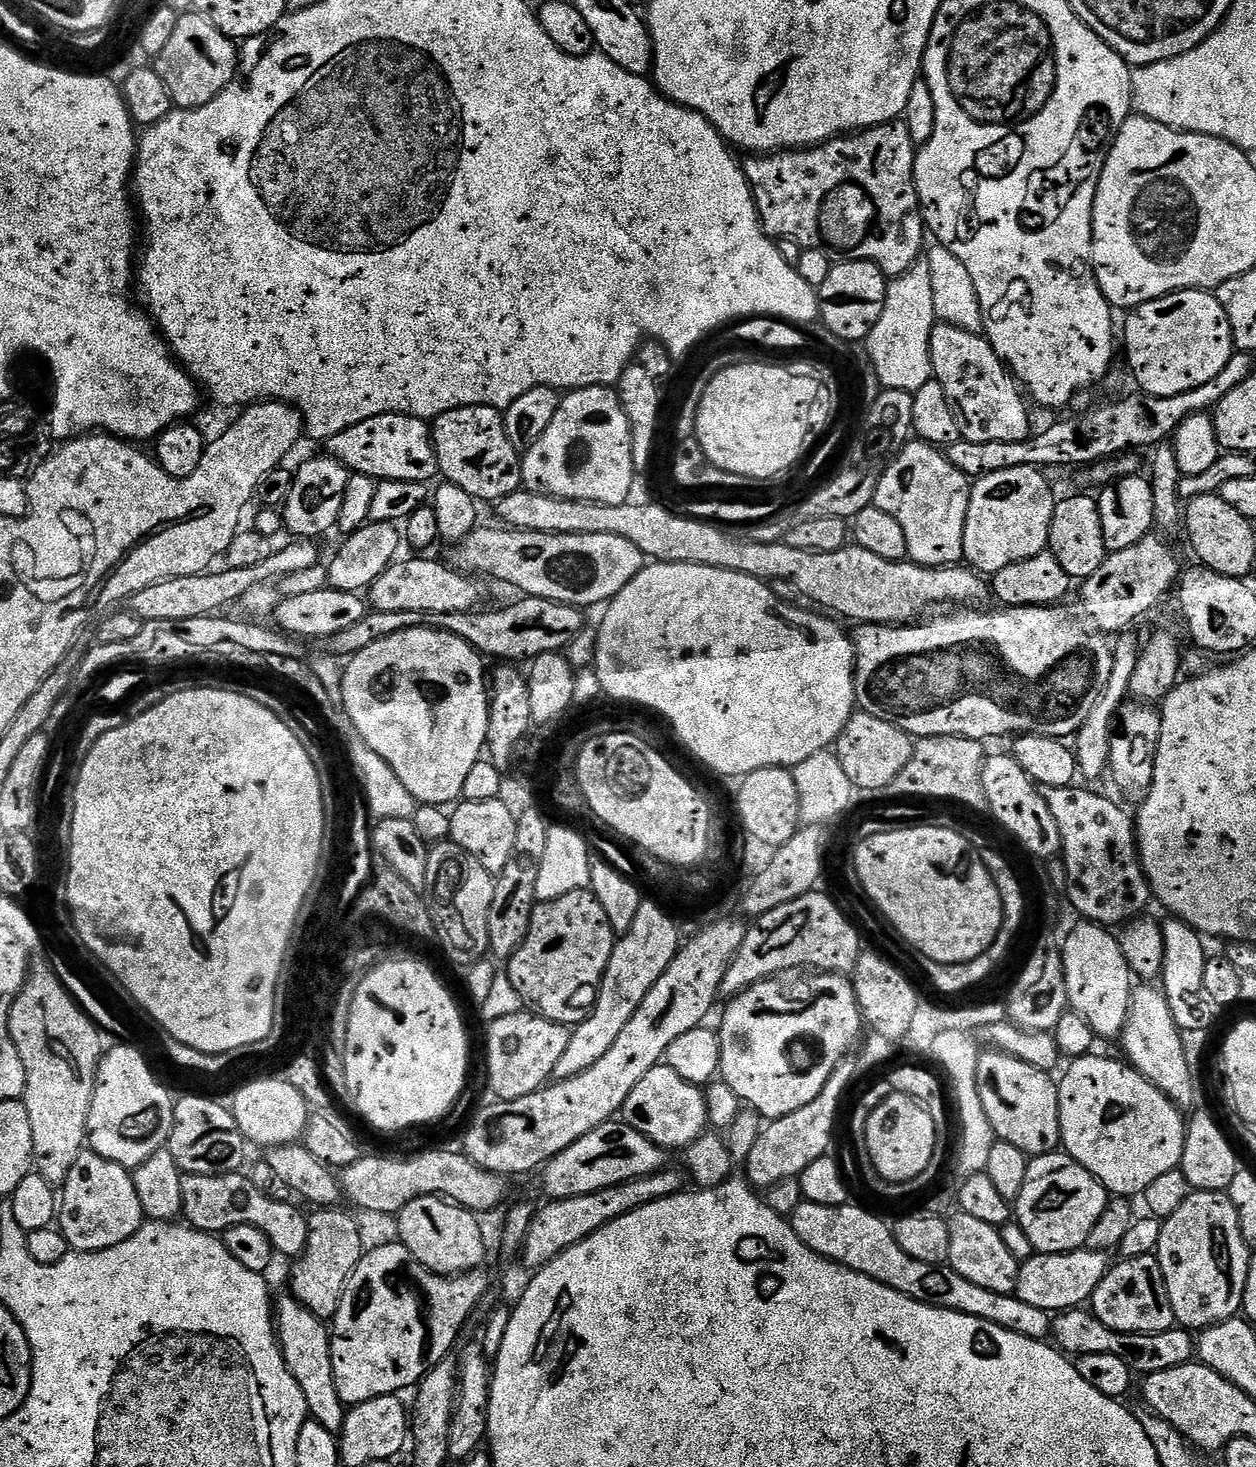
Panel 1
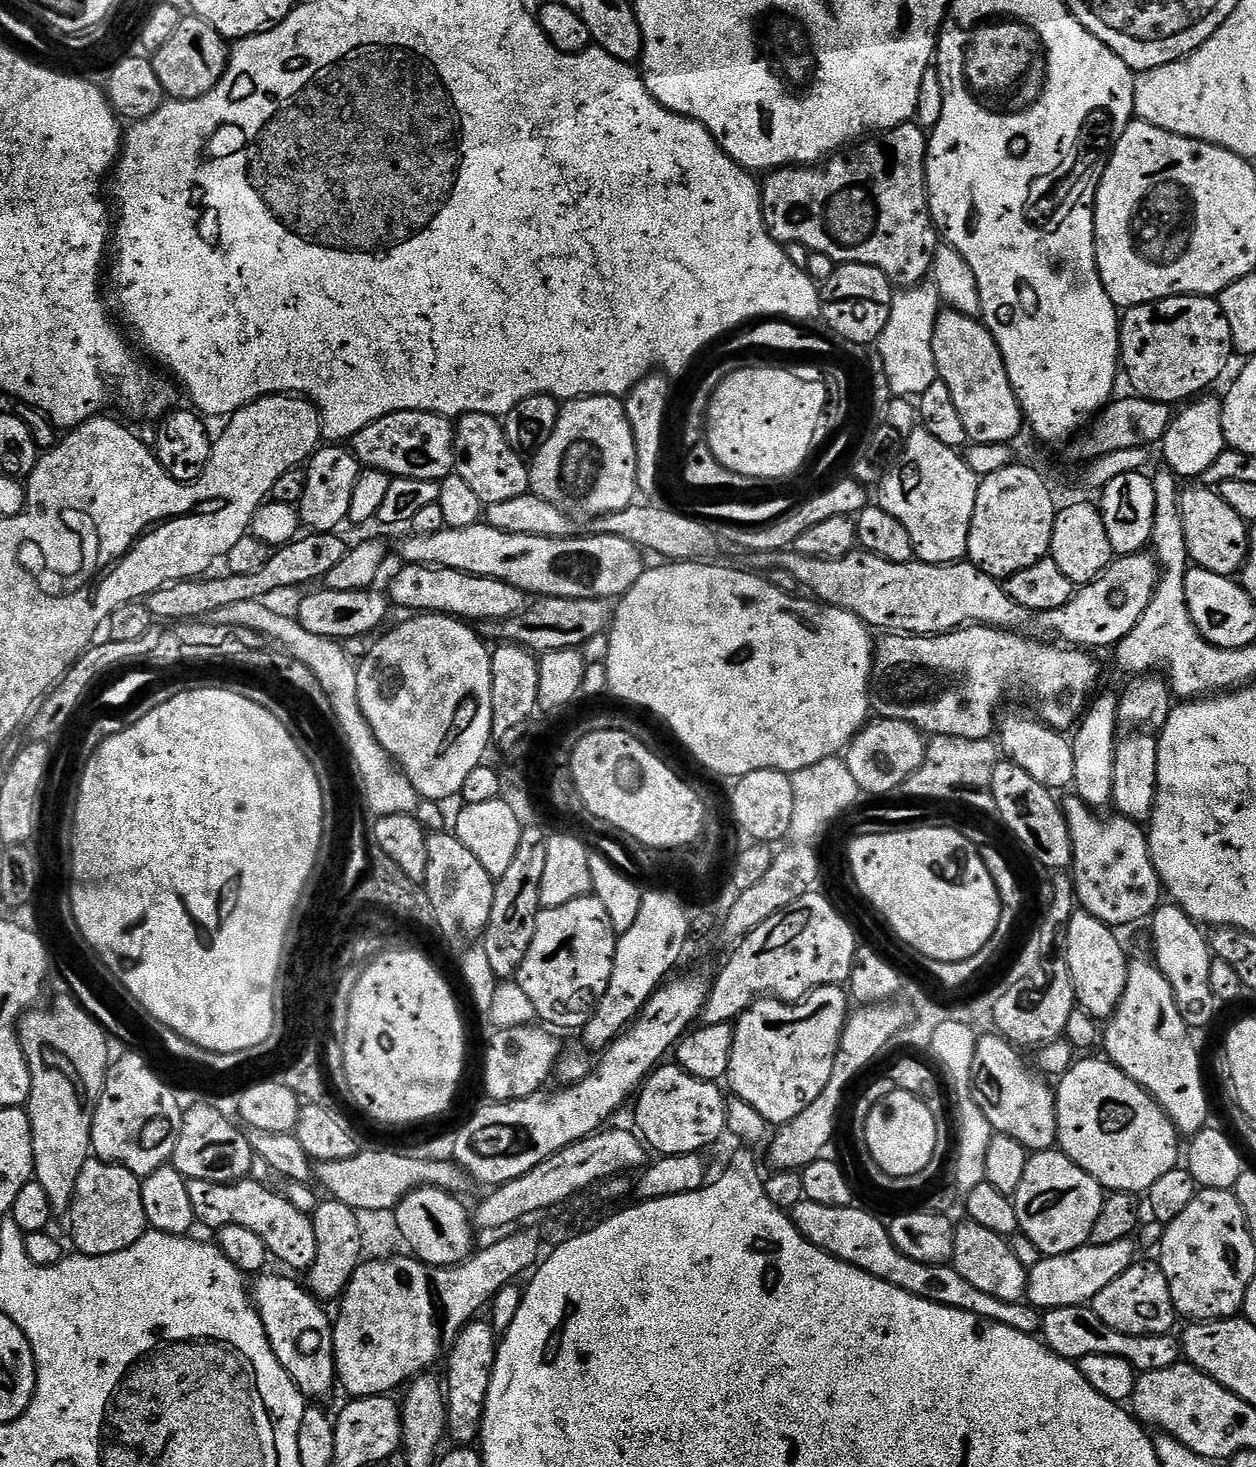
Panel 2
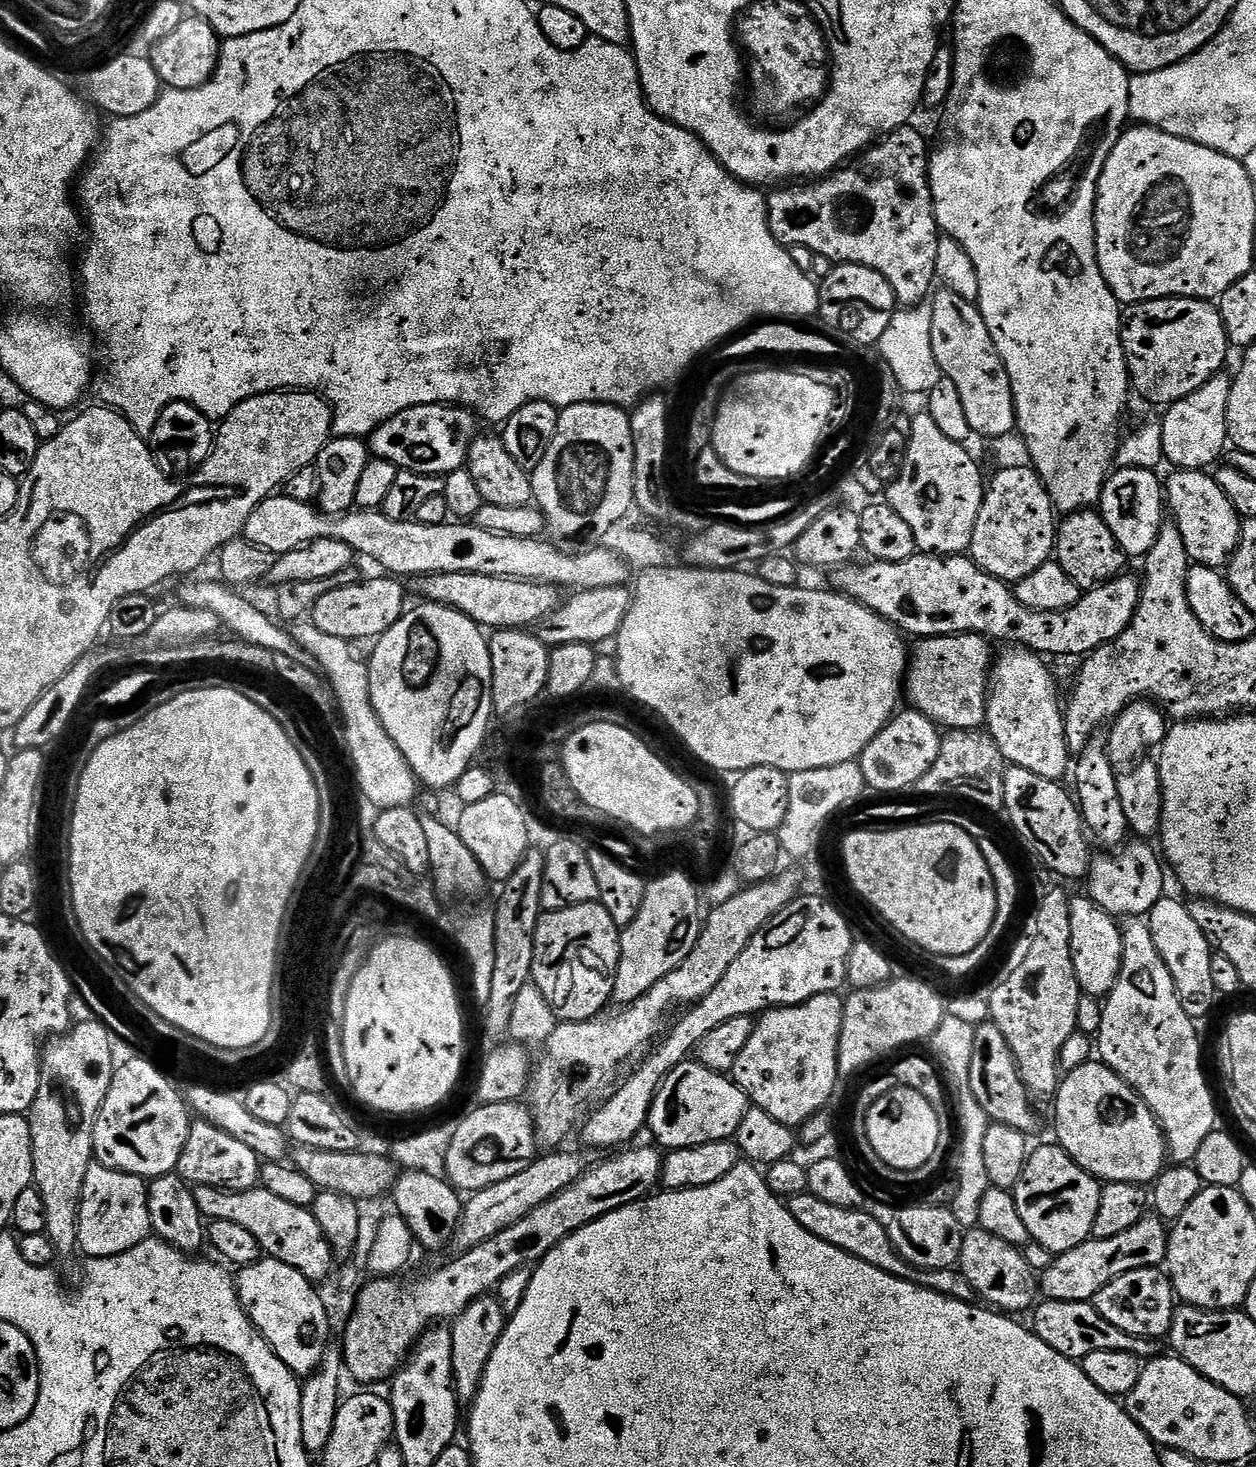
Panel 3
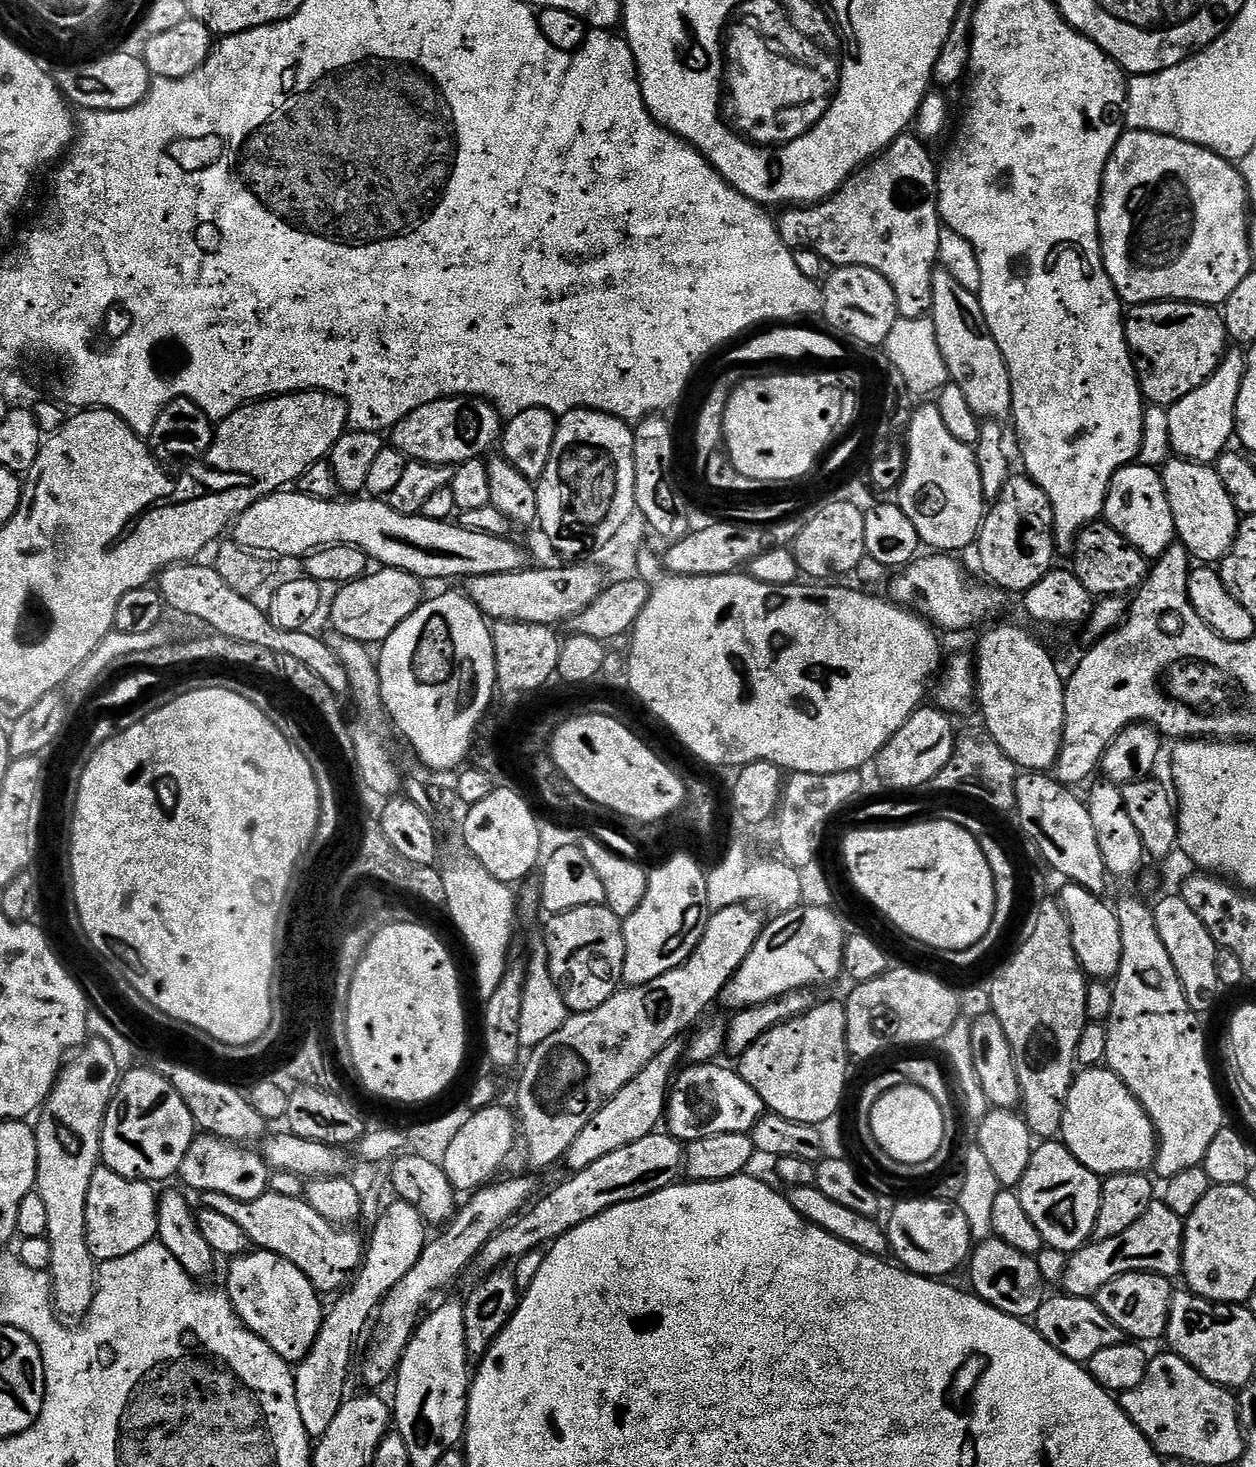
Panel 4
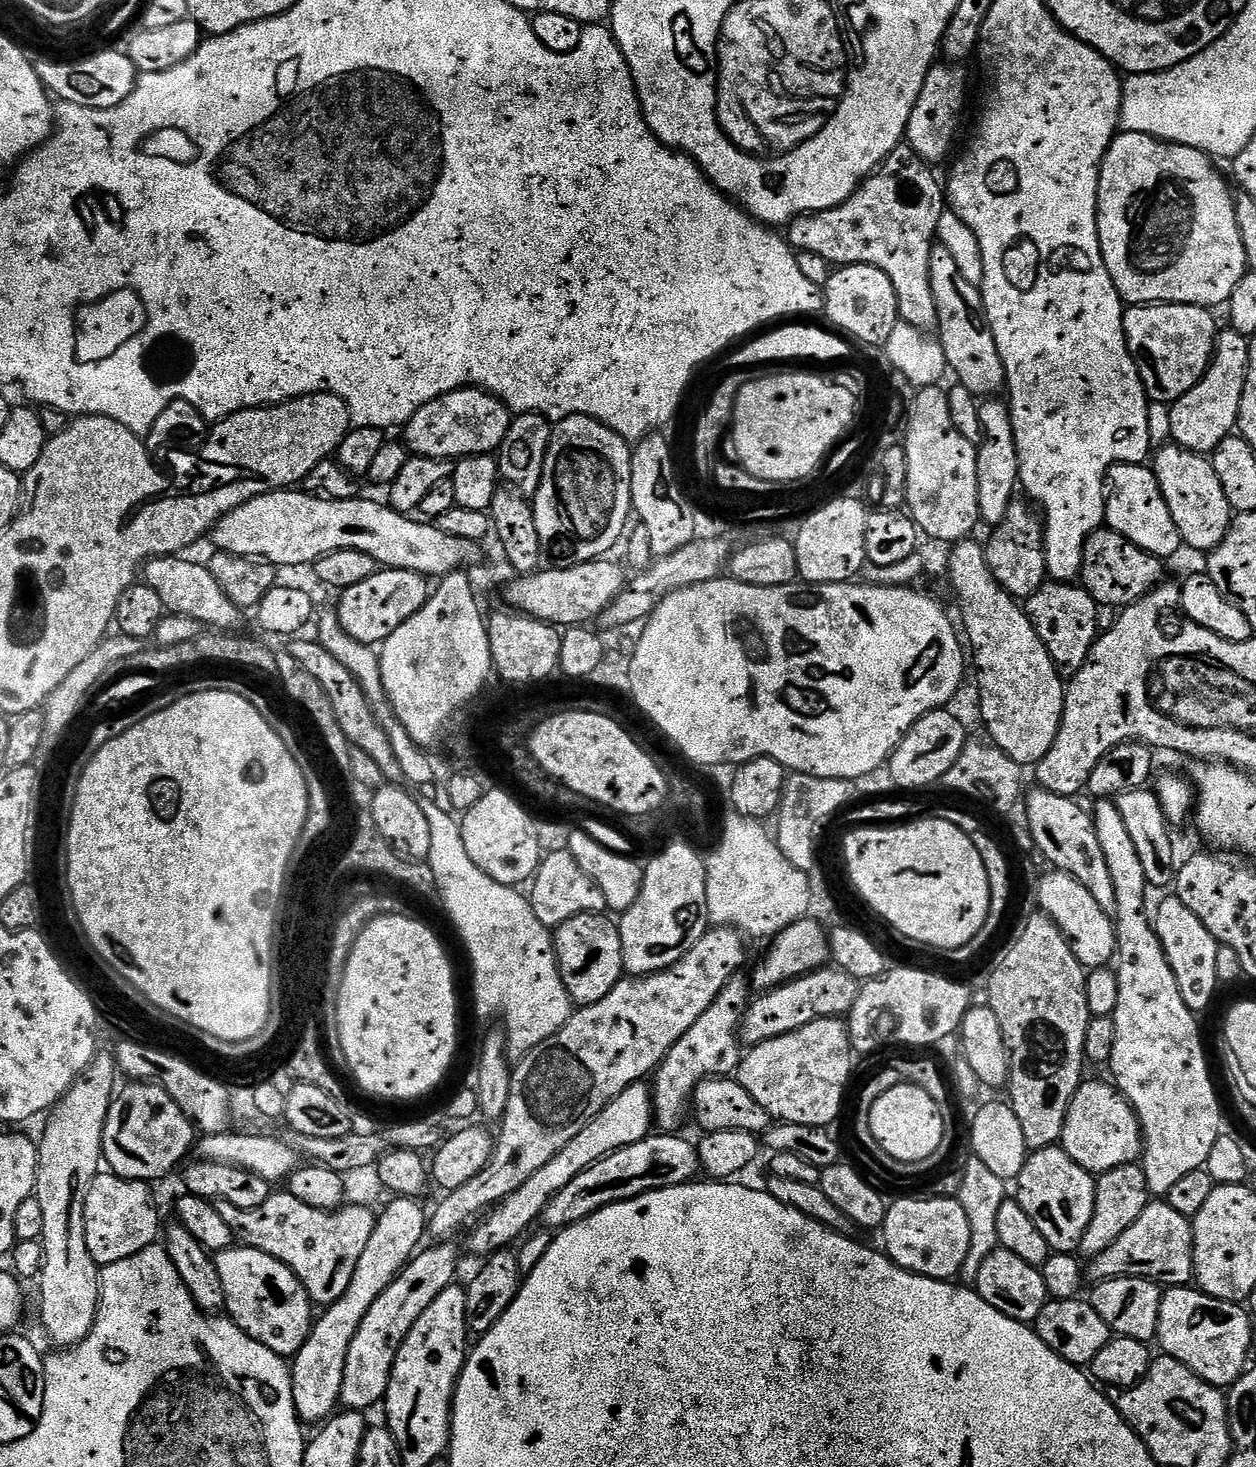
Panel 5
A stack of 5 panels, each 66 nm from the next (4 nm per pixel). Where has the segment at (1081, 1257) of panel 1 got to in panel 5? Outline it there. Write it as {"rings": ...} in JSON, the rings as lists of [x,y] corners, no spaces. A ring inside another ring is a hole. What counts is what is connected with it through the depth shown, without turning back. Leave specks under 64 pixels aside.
{"rings":[[[1153,1199],[1146,1206],[1146,1210],[1142,1210],[1142,1214],[1138,1214],[1138,1222],[1134,1222],[1134,1226],[1130,1226],[1130,1230],[1126,1230],[1126,1234],[1121,1234],[1111,1246],[1106,1246],[1106,1250],[1102,1250],[1102,1254],[1091,1257],[1089,1266],[1086,1268],[1087,1279],[1092,1282],[1101,1280],[1113,1280],[1119,1276],[1146,1276],[1149,1280],[1155,1280],[1161,1286],[1188,1286],[1193,1283],[1192,1275],[1192,1221],[1187,1216],[1178,1214],[1178,1210],[1174,1210],[1163,1199]]]}

